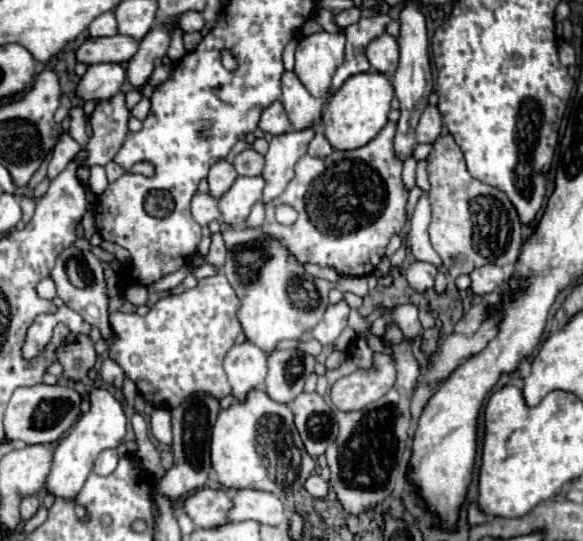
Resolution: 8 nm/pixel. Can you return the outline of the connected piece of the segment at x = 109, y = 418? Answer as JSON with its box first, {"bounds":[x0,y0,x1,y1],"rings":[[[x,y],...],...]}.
{"bounds":[47,387,127,497],"rings":[[[93,387],[93,389],[89,389],[89,403],[91,403],[89,413],[81,415],[79,421],[71,427],[69,435],[65,435],[59,441],[59,445],[55,447],[51,473],[47,477],[47,491],[51,491],[55,497],[77,495],[93,469],[95,457],[103,449],[117,449],[125,441],[127,417],[125,417],[121,401],[117,401],[109,389]]]}

